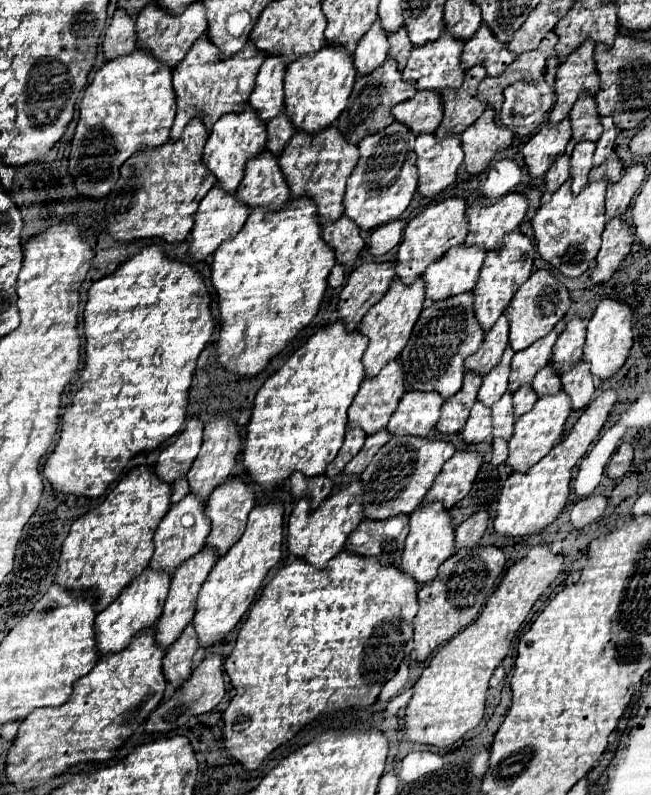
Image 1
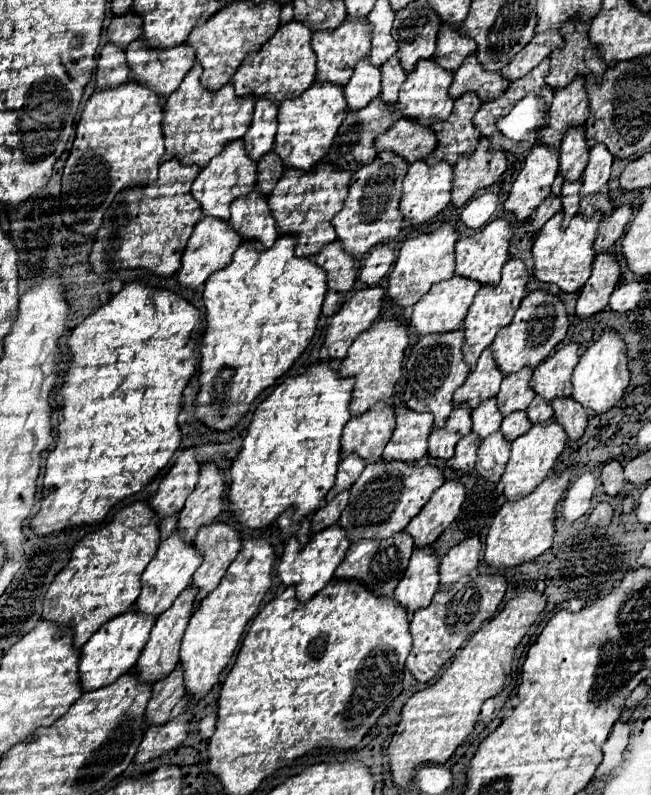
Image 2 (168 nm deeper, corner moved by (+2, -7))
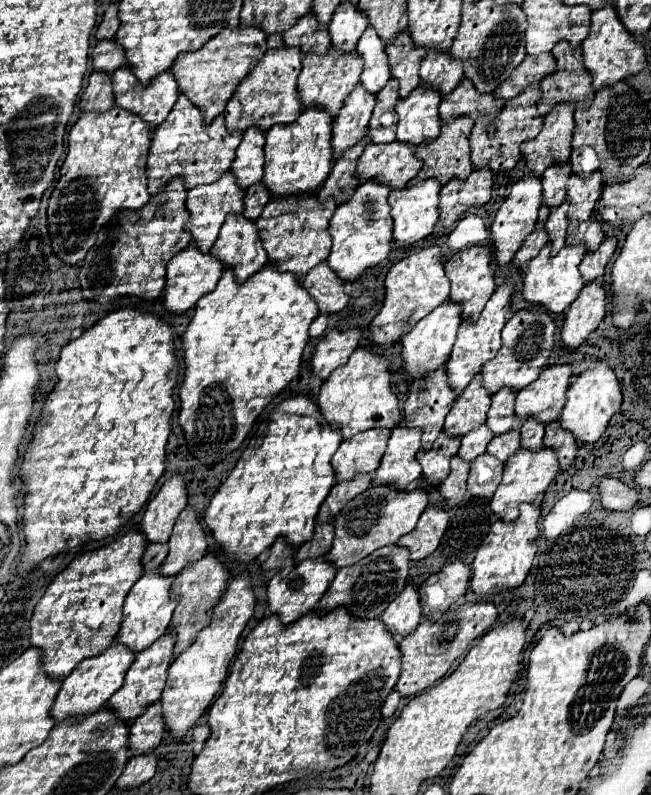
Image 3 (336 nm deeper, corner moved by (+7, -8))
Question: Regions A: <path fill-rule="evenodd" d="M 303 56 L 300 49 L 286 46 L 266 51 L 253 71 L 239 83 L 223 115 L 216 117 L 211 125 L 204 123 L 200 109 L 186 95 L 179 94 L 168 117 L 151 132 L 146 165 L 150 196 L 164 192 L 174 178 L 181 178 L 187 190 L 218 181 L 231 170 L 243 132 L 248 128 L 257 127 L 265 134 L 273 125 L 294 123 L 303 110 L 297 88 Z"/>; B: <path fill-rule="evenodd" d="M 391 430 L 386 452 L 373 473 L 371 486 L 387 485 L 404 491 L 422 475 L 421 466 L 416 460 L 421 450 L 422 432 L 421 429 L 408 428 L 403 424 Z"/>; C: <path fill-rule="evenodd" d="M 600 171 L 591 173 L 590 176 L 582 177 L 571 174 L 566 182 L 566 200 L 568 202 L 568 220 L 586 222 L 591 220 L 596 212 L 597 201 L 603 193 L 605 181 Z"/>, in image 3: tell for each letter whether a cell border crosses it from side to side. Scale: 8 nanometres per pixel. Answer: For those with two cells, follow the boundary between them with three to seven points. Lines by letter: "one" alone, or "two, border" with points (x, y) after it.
A: two, border (223, 115), (225, 128), (228, 131), (239, 130), (242, 132)
B: one
C: one

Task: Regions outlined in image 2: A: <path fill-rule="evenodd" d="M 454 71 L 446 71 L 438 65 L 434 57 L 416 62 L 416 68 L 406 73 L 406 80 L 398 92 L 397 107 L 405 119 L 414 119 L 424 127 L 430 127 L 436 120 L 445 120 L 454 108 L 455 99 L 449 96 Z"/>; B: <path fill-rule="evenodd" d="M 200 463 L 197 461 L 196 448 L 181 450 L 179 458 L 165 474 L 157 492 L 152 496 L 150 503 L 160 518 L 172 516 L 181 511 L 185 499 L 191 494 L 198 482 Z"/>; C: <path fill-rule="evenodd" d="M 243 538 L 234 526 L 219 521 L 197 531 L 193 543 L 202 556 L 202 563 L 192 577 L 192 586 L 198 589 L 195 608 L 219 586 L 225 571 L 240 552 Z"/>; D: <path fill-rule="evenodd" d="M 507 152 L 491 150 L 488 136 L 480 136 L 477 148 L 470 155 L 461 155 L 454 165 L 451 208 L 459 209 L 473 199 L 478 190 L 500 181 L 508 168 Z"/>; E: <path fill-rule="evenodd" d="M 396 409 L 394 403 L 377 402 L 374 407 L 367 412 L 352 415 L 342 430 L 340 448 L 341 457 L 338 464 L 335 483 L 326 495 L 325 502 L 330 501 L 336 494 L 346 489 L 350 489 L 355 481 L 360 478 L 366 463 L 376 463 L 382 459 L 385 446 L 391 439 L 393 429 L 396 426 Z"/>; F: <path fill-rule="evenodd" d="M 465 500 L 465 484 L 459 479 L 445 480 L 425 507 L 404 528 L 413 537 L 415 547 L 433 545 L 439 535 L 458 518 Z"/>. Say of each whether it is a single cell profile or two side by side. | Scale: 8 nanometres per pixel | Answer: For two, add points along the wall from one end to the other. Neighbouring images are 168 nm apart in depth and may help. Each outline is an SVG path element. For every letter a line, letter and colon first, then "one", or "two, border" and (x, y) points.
A: one
B: one
C: one
D: one
E: two, border (342, 457), (350, 452), (355, 452), (366, 462)
F: one

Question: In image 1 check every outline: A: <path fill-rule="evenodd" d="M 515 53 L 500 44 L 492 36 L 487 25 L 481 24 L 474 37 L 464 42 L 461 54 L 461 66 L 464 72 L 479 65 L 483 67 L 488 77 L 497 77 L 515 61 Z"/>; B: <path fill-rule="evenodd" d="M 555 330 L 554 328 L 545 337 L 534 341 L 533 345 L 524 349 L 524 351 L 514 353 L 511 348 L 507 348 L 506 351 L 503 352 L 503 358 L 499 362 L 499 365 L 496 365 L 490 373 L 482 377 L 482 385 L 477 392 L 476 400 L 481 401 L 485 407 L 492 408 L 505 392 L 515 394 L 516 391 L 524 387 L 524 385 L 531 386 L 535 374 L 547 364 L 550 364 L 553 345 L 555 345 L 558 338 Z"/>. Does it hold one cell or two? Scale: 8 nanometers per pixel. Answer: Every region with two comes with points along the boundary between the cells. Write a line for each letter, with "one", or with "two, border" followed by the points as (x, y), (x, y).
A: one
B: two, border (514, 353), (510, 358), (507, 391)

